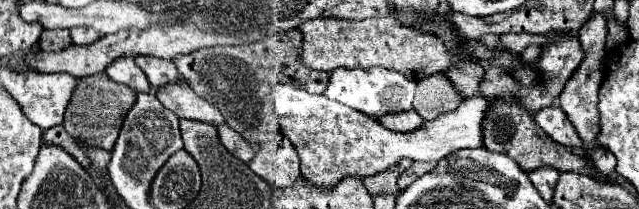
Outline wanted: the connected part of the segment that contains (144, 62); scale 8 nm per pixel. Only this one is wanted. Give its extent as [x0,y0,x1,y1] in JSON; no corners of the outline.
[133,55,181,89]

